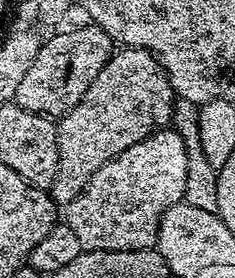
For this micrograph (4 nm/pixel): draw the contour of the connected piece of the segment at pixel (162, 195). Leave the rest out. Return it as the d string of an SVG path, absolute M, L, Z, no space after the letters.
M166 127L153 136L148 137L146 141L139 142L135 147L127 147L127 151L123 151L115 159L111 159L107 163L103 163L103 167L99 167L99 171L95 171L95 175L91 175L91 179L87 183L87 187L82 191L74 201L67 206L67 223L71 227L71 231L75 231L76 238L79 239L82 250L94 253L95 251L103 251L104 253L114 253L115 251L146 251L152 250L157 243L157 232L159 231L159 223L163 219L163 215L167 215L167 211L171 211L171 207L182 204L185 200L184 189L187 187L187 155L184 149L183 139L172 127Z

